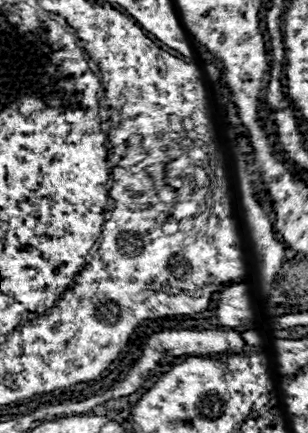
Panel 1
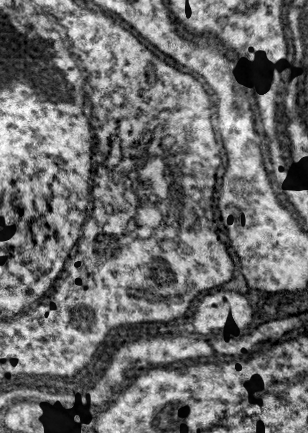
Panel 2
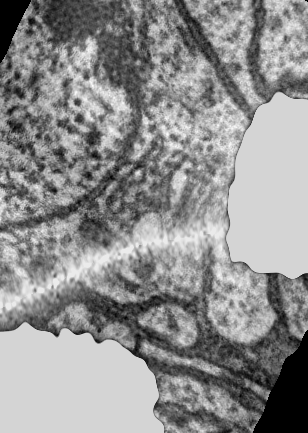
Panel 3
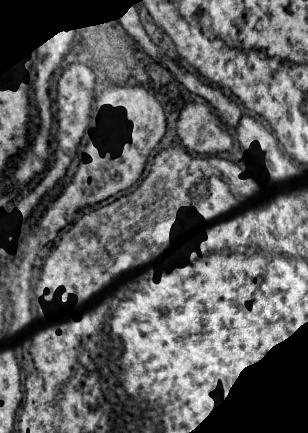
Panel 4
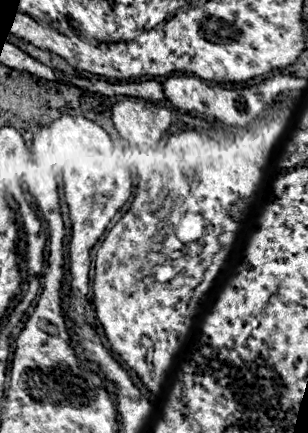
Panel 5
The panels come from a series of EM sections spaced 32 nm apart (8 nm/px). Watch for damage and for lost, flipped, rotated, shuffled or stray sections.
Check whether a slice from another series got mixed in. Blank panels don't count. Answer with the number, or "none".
none

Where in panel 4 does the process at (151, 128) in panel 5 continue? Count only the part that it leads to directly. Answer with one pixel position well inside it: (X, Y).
(197, 128)

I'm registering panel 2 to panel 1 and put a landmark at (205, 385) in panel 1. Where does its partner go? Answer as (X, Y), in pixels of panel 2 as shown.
(166, 395)

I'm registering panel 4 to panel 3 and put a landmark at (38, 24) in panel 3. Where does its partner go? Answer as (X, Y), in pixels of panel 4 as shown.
(173, 432)

